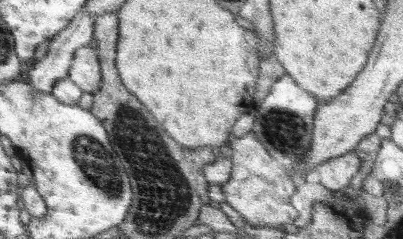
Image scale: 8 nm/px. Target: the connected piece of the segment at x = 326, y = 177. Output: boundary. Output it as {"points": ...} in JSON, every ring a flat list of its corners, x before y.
{"points":[[351,151,319,164,319,167,314,169,314,173,325,188,333,191,343,190,343,187,347,187,353,175,357,173,359,165,361,159,358,153]]}

